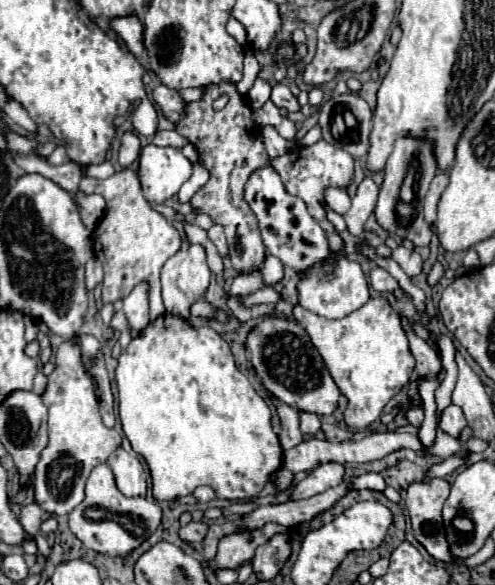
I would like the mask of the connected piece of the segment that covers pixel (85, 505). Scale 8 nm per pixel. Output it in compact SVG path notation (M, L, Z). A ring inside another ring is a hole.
M107 464L95 466L85 486L85 500L69 514L71 532L91 550L103 556L127 556L141 542L145 542L161 522L161 508L155 502L147 502L145 498L127 498L123 496L113 480L113 472Z

